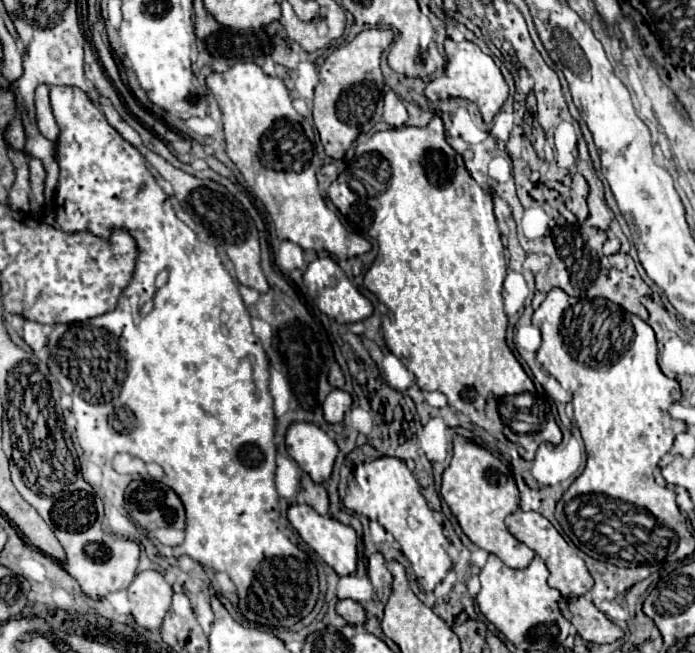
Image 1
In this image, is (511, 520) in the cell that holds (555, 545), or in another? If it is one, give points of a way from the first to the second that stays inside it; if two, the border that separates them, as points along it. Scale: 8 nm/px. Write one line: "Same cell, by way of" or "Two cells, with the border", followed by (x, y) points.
Same cell, by way of (550, 544), (527, 530)

